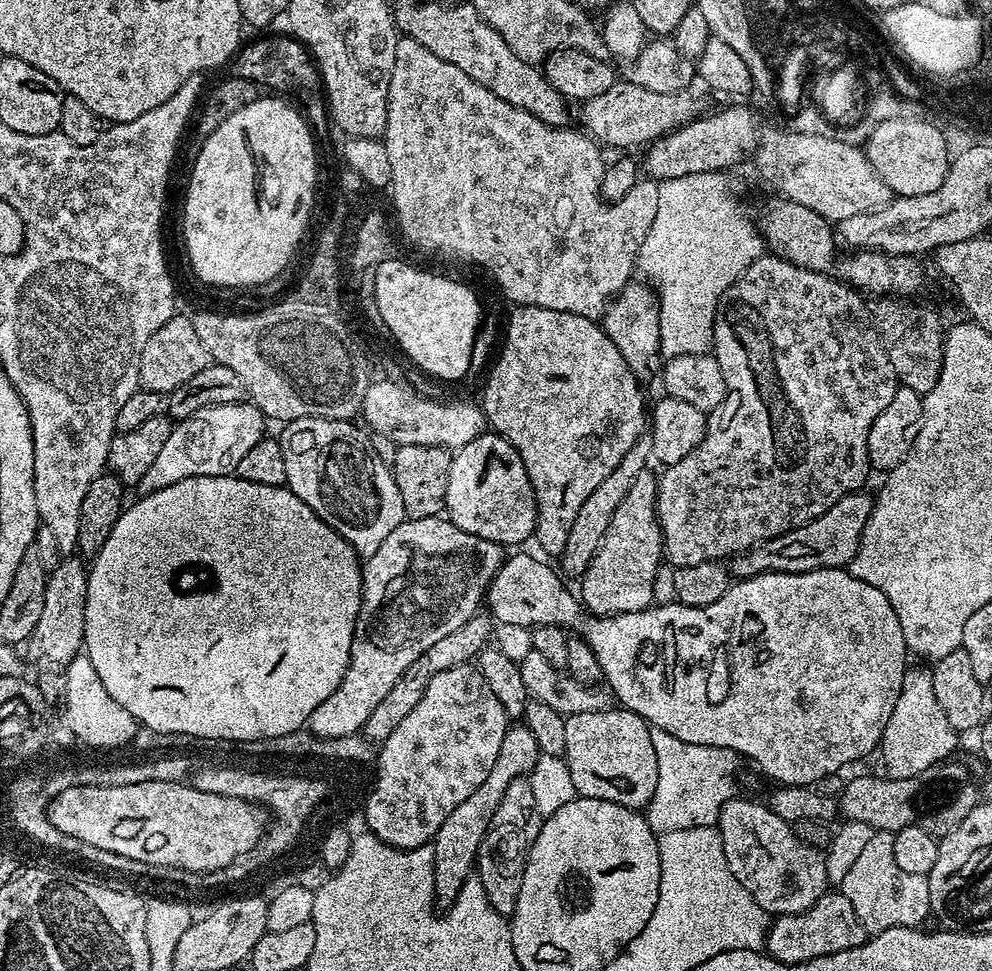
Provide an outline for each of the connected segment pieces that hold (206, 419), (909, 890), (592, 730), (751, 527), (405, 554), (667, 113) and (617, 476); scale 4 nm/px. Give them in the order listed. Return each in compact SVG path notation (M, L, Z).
M251 402L219 404L198 410L173 427L170 439L162 446L158 459L141 478L139 491L144 494L157 492L159 488L182 482L191 476L226 476L235 473L238 462L242 462L246 453L265 439L264 424L264 411Z
M878 830L840 885L865 929L873 933L890 928L919 927L931 913L929 882L925 875L902 870L895 857L895 833Z
M609 706L567 717L567 750L563 759L568 761L576 795L609 800L637 810L649 805L658 784L658 758L651 732L652 728L642 717L623 706Z
M775 254L759 256L742 275L722 294L720 305L716 311L716 321L712 331L714 355L718 366L722 366L722 374L726 378L728 397L721 402L719 408L707 417L707 432L704 440L696 449L686 454L680 462L665 467L659 473L656 485L656 508L660 518L660 526L664 531L664 556L673 569L682 566L694 566L703 560L720 560L743 554L750 548L766 542L770 538L778 538L830 510L834 502L852 492L861 491L868 480L870 465L868 463L868 439L870 426L874 426L874 418L890 406L890 398L894 398L898 387L896 371L884 348L880 332L872 324L869 305L864 304L865 297L857 289L837 280L831 274L815 272L809 268L799 268L796 264L782 259Z
M443 515L431 516L430 518L418 518L417 520L404 519L402 523L394 530L390 530L386 542L382 542L382 546L378 546L378 550L374 550L372 556L367 557L362 564L362 575L360 578L360 613L356 619L354 626L354 638L350 646L350 662L346 666L346 674L342 678L342 682L338 682L338 690L334 690L334 694L330 694L330 698L326 698L326 702L322 702L322 706L318 706L318 710L314 710L314 714L310 714L306 725L307 731L312 731L313 737L329 740L330 738L342 738L343 736L357 735L363 729L363 726L370 714L378 707L378 702L386 698L386 694L393 689L394 684L402 674L406 672L406 668L420 654L425 653L434 645L434 642L441 641L448 634L454 633L459 627L462 627L472 616L477 615L481 611L482 605L486 600L486 576L484 580L484 548L486 542L482 538L478 538L474 534L466 534L466 530L459 528L457 524L445 518Z
M621 79L610 86L606 94L598 94L598 98L583 101L583 127L587 135L601 145L624 148L620 150L632 150L628 148L636 148L639 144L647 146L659 136L667 136L674 129L684 127L697 115L696 100L691 96L691 91L658 94L654 90L648 90L646 86L628 80Z
M648 434L642 435L634 446L630 446L630 450L622 458L622 462L618 466L614 466L614 474L610 474L610 478L606 478L606 482L602 482L602 486L598 486L598 490L594 490L594 494L590 494L590 498L586 498L586 502L582 502L582 510L578 510L578 518L574 518L574 526L570 528L570 538L558 557L558 564L561 564L559 567L565 577L583 576L590 566L602 538L608 533L610 518L614 518L614 510L618 510L618 504L622 502L622 498L626 498L630 486L634 486L634 478L638 478L638 474L649 467L648 462L650 463L652 459L651 438Z

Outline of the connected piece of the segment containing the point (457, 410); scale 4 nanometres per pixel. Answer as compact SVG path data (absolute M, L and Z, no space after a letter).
M381 378L367 390L362 416L374 429L386 434L397 445L438 445L455 450L468 445L487 431L487 416L477 403L430 400L419 396L408 383L388 379Z

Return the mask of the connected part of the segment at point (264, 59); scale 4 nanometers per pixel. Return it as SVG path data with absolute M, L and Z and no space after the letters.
M264 36L261 40L252 40L243 45L236 53L230 64L231 71L238 78L250 78L250 82L260 85L261 89L279 94L284 98L296 100L313 100L314 103L323 105L326 93L316 67L316 59L312 57L306 45L300 43L295 36Z

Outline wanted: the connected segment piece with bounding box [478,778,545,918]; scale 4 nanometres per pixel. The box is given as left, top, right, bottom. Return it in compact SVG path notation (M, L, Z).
M531 779L510 782L510 786L506 786L506 794L502 794L502 802L498 802L498 810L494 810L494 818L490 818L478 857L478 878L494 908L506 918L511 917L518 902L530 846L534 846L534 838L538 838L538 830L544 822L545 817L536 805Z

